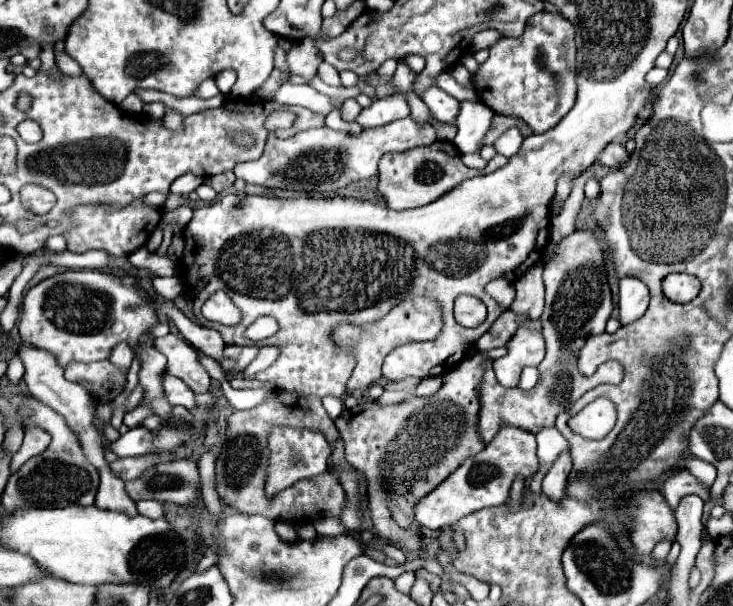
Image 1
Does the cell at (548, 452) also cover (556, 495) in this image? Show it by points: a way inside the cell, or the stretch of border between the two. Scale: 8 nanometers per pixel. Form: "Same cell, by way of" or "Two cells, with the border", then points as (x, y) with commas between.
Two cells, with the border (543, 494), (541, 484), (544, 480), (544, 477), (548, 474), (548, 471), (550, 471), (551, 466), (555, 463), (555, 460), (562, 453), (569, 452)

